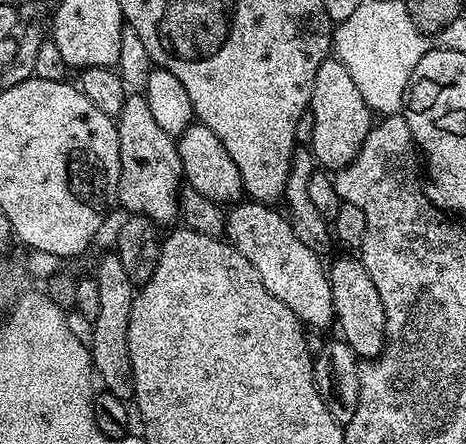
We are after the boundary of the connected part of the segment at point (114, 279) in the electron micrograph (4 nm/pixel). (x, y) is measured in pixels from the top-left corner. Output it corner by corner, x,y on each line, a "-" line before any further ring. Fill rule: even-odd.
104,254
94,272
98,282
99,309
98,318
90,321
92,340
92,367
95,375
102,383
103,391
114,394
118,399
128,402
134,396
134,378
130,366
130,346
128,345
128,327
130,326
130,310
134,285
132,279
122,266
122,262
114,254

